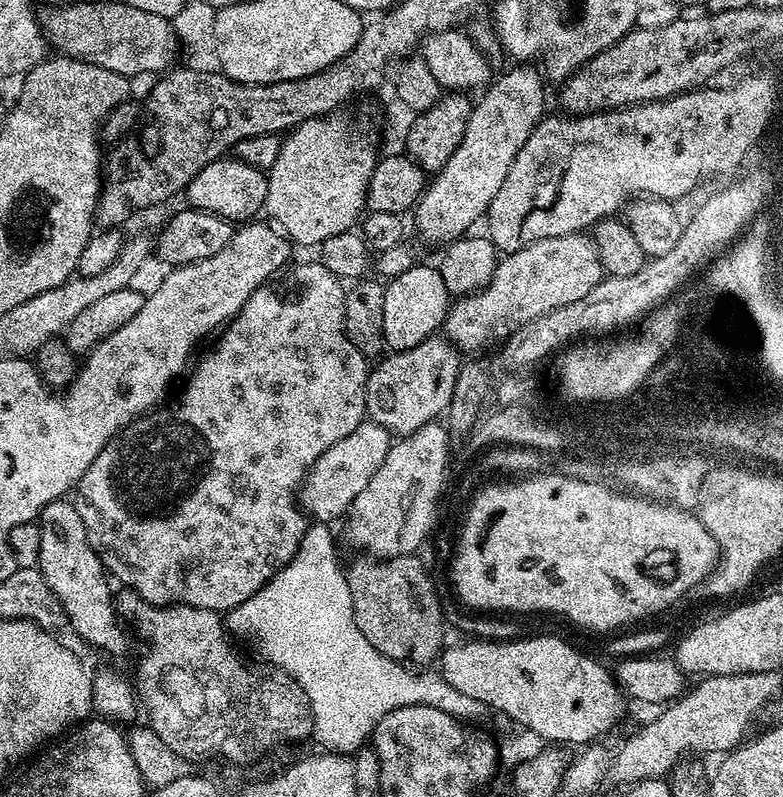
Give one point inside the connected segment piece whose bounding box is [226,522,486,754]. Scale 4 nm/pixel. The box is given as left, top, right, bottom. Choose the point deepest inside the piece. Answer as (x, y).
(302, 620)

